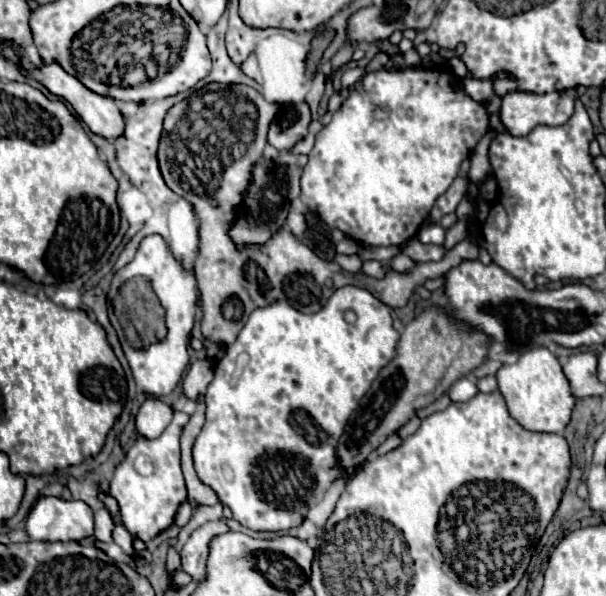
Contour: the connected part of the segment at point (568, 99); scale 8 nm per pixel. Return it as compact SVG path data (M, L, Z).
M576 90L562 94L510 92L502 98L500 120L512 136L528 136L534 126L562 126L574 112Z

